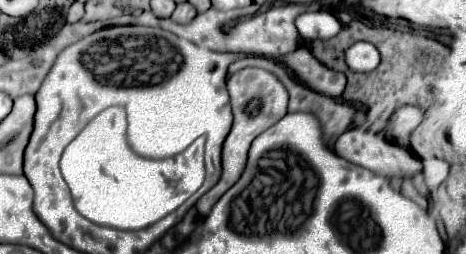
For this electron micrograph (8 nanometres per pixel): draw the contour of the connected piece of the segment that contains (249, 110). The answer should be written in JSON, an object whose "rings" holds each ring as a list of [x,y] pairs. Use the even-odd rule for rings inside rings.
{"rings":[[[259,68],[239,70],[227,80],[227,90],[231,96],[235,120],[233,120],[233,128],[223,144],[223,176],[207,194],[203,194],[197,200],[197,210],[201,214],[209,214],[211,208],[215,206],[215,202],[241,178],[245,164],[247,164],[247,150],[249,150],[253,138],[257,138],[261,132],[271,128],[275,122],[279,122],[279,118],[283,118],[287,114],[287,90],[267,70],[259,70]]]}

